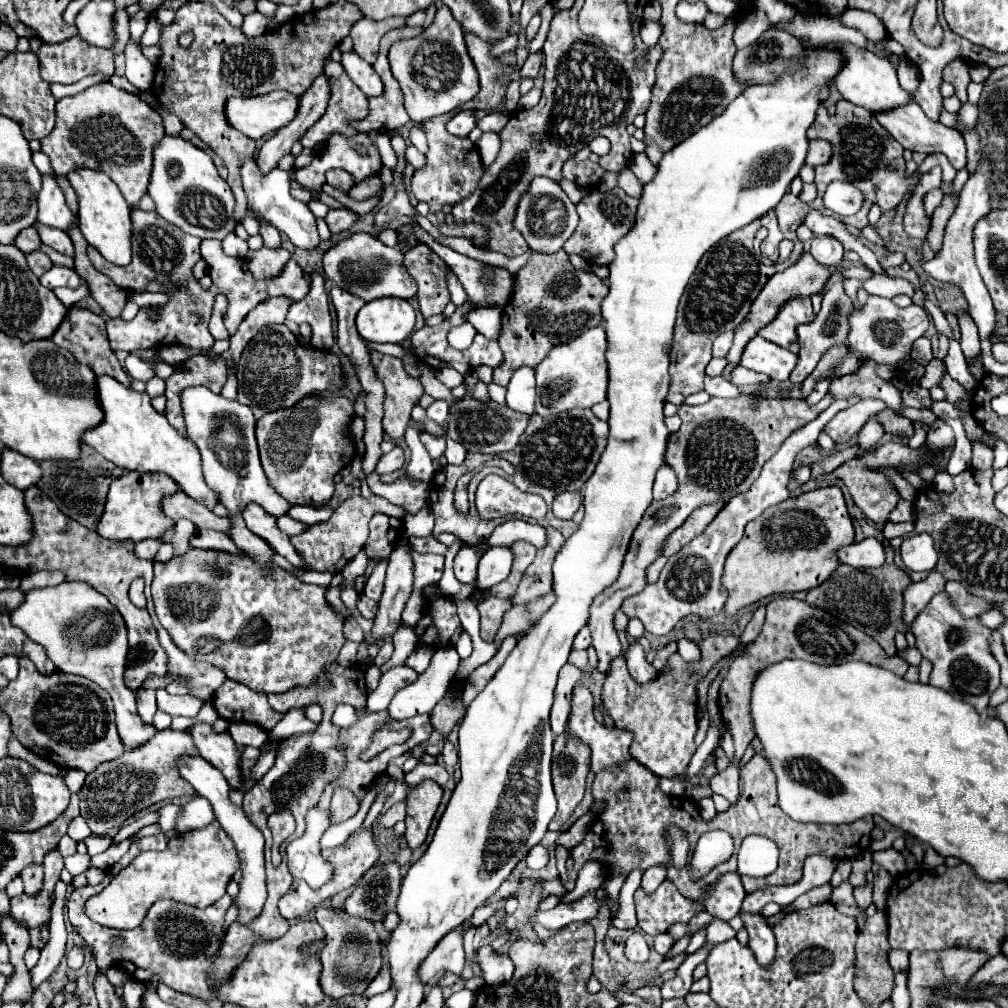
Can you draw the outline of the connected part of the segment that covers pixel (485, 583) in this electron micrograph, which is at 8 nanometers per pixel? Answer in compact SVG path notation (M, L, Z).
M490 548L480 564L478 564L478 576L474 580L476 588L480 590L490 590L492 586L500 584L502 580L508 578L512 566L512 552L510 548Z

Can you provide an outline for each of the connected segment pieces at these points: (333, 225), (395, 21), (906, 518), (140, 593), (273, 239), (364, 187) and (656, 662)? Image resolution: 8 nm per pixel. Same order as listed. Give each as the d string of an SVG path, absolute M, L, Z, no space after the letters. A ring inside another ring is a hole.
M338 208L338 210L330 210L324 220L332 232L342 232L348 230L358 220L358 214L350 208Z
M368 18L358 20L350 30L350 38L354 42L354 52L358 56L362 56L366 62L374 64L374 60L378 58L380 38L388 30L404 26L404 24L406 24L406 18L384 18L384 20L378 20L378 22L368 20Z
M900 500L894 512L890 514L890 522L914 522L914 506L910 500Z
M134 580L130 584L130 600L134 602L134 606L144 608L146 598L144 598L144 580Z
M262 224L262 228L260 228L260 236L264 238L264 246L266 248L270 248L270 250L276 250L276 248L280 248L280 232L274 228L274 226L270 226L270 224Z
M372 174L368 176L366 180L362 180L360 184L356 184L348 196L354 198L356 202L362 202L362 200L368 200L368 198L374 198L374 196L382 196L384 194L384 184L382 180L378 178L378 174Z
M671 642L662 649L658 650L652 662L654 668L656 668L656 670L662 670L662 668L664 668L664 664L666 664L666 660L668 660L668 656L670 656L672 652L676 652L675 642Z

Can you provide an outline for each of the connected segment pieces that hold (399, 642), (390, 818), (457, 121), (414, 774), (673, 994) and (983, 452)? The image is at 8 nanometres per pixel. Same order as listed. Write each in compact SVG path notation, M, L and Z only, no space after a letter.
M400 626L394 634L392 634L392 644L394 644L394 654L392 658L380 668L382 672L386 672L388 668L396 666L396 664L404 664L404 660L410 656L410 652L420 644L420 638L416 634L414 628L410 626Z
M400 800L382 816L382 822L384 826L394 826L398 820L404 820L404 816L406 816L406 800Z
M462 110L458 112L448 124L448 132L456 134L456 136L468 136L470 130L476 126L476 116L474 116L474 110Z
M420 762L412 772L408 772L404 776L404 780L406 780L408 786L418 786L424 780L434 780L436 784L444 786L446 780L448 780L448 772L442 764L422 764Z
M708 944L708 946L702 946L700 950L696 950L694 954L690 954L678 968L678 974L664 982L662 984L662 998L684 998L688 992L690 992L690 986L692 986L692 970L706 960L706 956L710 954L714 946Z
M972 442L972 468L976 470L990 470L992 468L992 450L986 448L982 442Z

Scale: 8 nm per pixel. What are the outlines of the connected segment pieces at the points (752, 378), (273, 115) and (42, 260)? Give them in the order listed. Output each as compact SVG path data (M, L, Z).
M738 366L738 368L734 368L732 374L730 374L730 382L732 382L734 386L738 386L738 388L744 388L744 386L748 386L748 384L768 384L770 378L754 372L754 370L748 370L748 368L744 368L744 366Z
M270 92L264 96L230 96L224 104L228 124L252 140L286 126L298 110L298 98L288 92Z
M40 250L26 254L26 260L28 260L32 272L34 272L38 278L42 276L42 272L48 272L48 268L52 266L52 260L50 260L44 252L40 252Z

